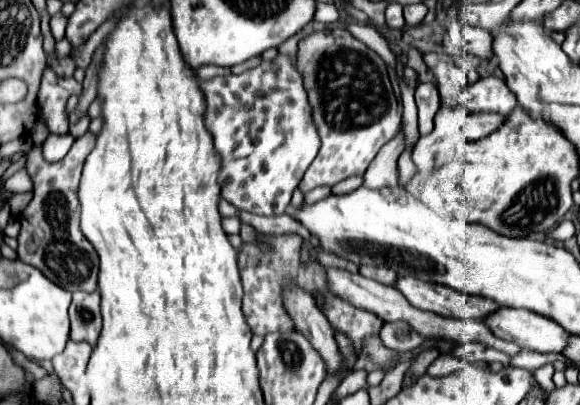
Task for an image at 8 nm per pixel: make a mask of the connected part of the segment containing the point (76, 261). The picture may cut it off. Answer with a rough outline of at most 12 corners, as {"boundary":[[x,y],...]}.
{"boundary":[[95,135],[43,171],[17,255],[65,291],[93,293],[99,259],[77,187]]}

